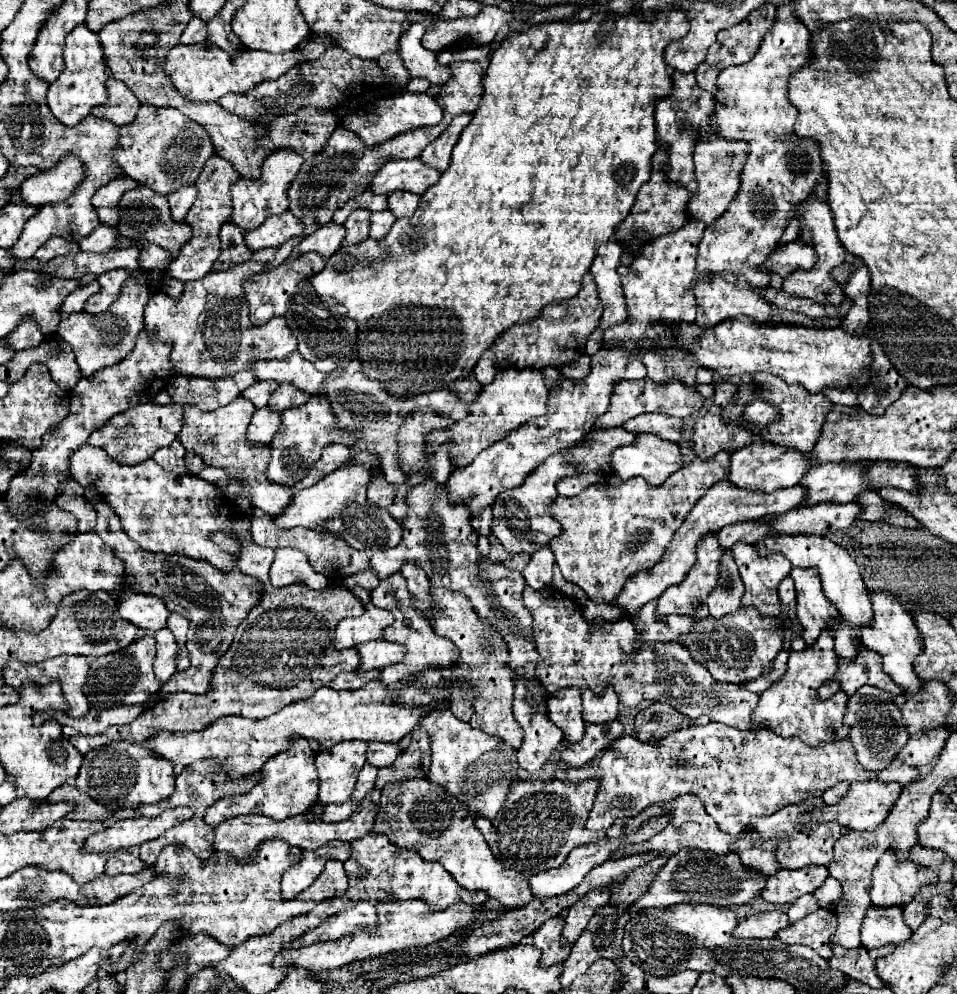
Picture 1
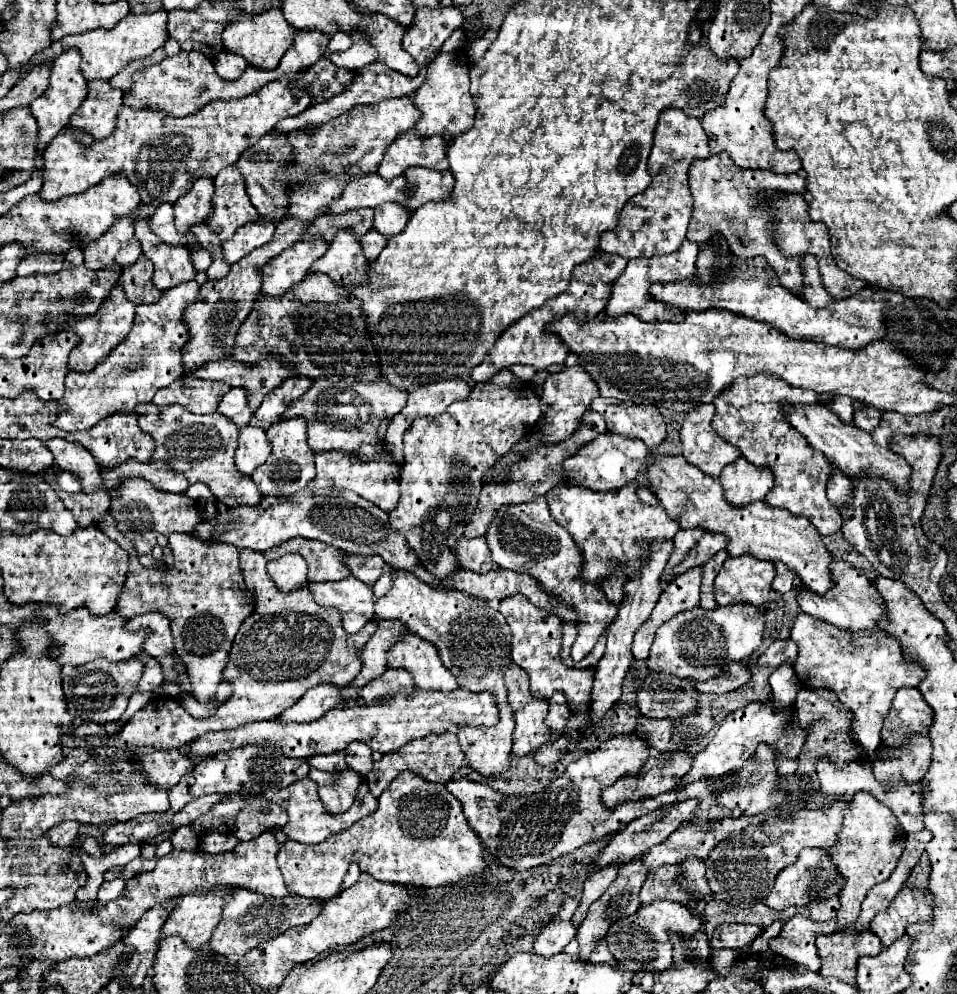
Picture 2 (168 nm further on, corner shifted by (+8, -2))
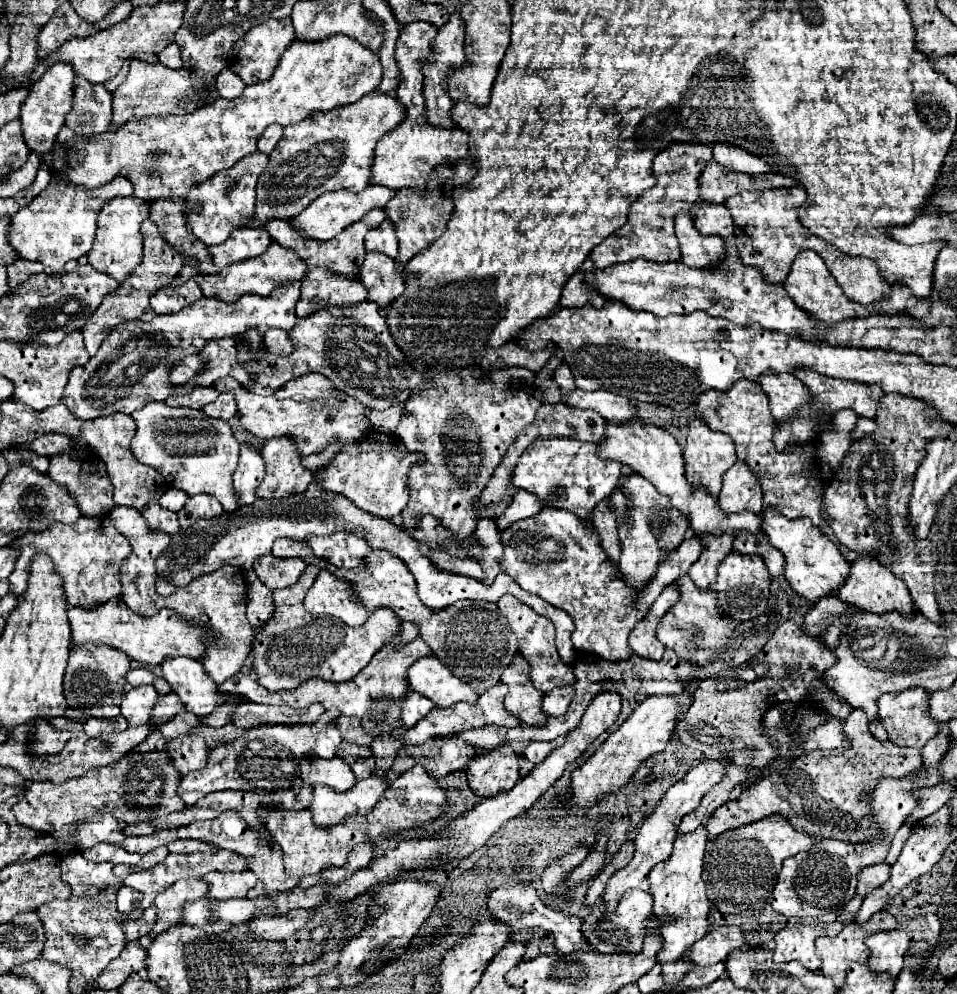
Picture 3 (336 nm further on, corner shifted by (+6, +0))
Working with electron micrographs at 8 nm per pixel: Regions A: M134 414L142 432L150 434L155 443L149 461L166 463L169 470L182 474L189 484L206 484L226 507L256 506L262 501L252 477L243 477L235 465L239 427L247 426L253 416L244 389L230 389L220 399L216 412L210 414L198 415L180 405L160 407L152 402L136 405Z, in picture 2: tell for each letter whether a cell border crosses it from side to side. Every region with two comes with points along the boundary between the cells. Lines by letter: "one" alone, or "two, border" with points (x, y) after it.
A: two, border (216, 412), (228, 419), (239, 426)

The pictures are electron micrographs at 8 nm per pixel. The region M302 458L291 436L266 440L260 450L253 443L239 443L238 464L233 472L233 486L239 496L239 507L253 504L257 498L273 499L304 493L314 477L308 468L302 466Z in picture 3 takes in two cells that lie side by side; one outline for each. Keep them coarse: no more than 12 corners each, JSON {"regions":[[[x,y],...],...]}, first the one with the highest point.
{"regions":[[[295,439],[262,444],[266,474],[256,497],[299,495],[313,482]],[[239,443],[233,486],[239,507],[253,504],[266,474],[262,453]]]}

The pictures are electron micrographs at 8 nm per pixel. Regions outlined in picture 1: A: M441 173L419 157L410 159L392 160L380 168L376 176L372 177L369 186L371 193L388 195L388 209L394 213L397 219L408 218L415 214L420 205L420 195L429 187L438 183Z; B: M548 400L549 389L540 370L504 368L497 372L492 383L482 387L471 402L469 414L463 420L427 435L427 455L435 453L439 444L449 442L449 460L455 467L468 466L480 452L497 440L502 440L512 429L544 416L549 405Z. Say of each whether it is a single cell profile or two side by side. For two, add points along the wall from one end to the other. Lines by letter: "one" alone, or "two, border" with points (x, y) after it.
A: two, border (389, 195), (395, 189), (414, 191), (419, 195)
B: one

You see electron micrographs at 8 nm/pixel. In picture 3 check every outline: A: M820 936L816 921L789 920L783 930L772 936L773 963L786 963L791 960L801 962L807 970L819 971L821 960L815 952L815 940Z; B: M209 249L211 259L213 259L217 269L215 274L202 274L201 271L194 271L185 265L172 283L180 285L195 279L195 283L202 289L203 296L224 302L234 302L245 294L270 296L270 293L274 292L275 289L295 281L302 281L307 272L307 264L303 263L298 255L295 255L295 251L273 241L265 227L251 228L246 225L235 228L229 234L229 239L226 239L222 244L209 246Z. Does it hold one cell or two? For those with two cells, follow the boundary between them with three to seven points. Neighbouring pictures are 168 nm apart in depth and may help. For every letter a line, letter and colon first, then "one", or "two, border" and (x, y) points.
A: one
B: two, border (272, 240), (260, 255), (230, 263), (217, 271)

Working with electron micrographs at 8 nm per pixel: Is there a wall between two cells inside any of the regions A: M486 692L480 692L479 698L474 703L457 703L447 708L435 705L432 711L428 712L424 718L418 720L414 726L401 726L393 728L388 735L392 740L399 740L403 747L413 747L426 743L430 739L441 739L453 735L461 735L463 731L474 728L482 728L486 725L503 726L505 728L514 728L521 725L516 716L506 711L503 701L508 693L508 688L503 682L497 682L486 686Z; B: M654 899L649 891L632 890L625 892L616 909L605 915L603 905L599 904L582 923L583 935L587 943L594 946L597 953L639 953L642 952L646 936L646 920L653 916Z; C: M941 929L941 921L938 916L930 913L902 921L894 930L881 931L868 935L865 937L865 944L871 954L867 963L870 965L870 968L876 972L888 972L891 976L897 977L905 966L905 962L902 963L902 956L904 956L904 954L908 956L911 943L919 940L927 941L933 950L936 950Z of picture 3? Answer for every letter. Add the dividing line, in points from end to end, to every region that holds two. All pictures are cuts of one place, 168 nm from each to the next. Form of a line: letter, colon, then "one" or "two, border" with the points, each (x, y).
A: one
B: one
C: one

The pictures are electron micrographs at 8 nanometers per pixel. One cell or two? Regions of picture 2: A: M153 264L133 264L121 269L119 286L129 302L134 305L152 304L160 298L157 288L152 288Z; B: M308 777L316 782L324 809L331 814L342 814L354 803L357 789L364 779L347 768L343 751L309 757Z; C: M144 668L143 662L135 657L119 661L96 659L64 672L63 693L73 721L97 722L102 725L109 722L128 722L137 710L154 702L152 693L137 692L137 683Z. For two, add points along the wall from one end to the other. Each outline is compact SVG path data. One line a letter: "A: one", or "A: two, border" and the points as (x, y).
A: one
B: two, border (310, 767), (317, 767), (330, 773), (337, 773), (341, 769), (347, 768)
C: two, border (136, 692), (128, 698), (125, 710), (119, 717), (119, 720)

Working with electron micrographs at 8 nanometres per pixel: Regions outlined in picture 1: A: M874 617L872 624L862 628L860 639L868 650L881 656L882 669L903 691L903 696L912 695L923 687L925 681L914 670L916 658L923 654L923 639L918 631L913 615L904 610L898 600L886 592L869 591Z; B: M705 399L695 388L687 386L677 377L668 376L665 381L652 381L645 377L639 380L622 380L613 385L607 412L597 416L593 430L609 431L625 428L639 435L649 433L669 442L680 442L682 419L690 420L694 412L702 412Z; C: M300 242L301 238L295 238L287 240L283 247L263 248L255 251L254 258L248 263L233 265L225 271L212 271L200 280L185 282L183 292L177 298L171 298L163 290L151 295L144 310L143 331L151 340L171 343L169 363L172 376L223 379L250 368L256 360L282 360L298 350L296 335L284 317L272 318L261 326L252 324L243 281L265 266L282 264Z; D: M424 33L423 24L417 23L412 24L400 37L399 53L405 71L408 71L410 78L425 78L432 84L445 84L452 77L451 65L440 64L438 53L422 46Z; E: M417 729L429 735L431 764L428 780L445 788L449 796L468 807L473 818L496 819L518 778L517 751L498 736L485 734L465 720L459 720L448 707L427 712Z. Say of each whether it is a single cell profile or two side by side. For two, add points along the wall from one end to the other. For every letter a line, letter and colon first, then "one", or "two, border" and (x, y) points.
A: one
B: two, border (681, 419), (663, 412), (647, 412), (631, 417), (623, 426)
C: one
D: one
E: one

